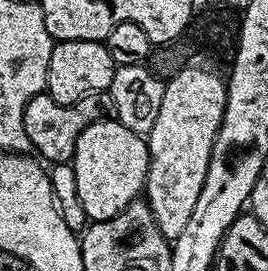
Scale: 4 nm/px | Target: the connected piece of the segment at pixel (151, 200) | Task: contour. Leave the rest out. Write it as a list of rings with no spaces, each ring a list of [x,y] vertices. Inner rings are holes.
[[[197,63],[167,78],[158,119],[148,134],[148,179],[146,200],[160,234],[169,239],[182,235],[194,203],[202,191],[217,131],[226,111],[228,86],[223,76]]]

